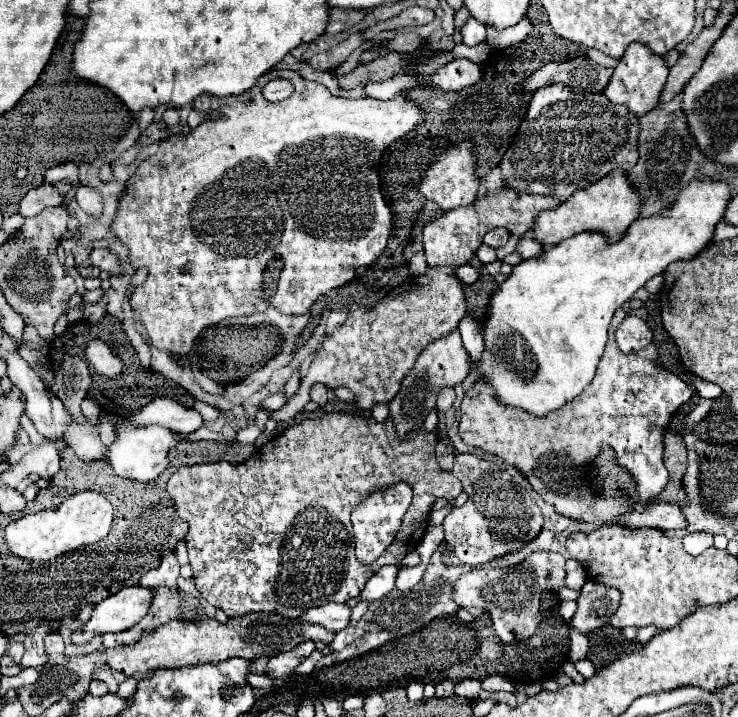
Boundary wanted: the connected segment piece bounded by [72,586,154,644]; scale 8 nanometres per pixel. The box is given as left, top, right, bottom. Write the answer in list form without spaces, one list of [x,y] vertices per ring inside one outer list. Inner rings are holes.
[[[130,586],[108,596],[94,606],[90,620],[76,628],[72,634],[74,644],[84,644],[90,638],[104,632],[124,632],[136,624],[136,620],[148,614],[154,600],[154,588]]]

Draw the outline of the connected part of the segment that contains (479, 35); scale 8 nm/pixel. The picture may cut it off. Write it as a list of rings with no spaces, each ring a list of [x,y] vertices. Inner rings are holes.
[[[470,18],[462,28],[462,36],[464,36],[466,46],[476,46],[476,44],[486,40],[486,26]]]

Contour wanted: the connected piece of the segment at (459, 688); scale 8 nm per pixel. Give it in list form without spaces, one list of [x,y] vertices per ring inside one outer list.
[[[466,678],[466,680],[458,680],[458,682],[456,682],[456,696],[468,698],[468,700],[476,700],[478,694],[480,694],[480,690],[482,690],[480,680]]]

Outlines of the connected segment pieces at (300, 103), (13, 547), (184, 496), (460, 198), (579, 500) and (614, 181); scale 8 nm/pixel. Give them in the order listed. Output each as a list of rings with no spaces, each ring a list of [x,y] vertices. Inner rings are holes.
[[[270,70],[258,80],[258,84],[254,88],[246,90],[244,94],[226,96],[226,98],[200,96],[194,100],[192,106],[200,114],[208,114],[208,112],[216,110],[216,112],[222,112],[222,116],[214,118],[214,120],[204,118],[200,122],[200,126],[196,126],[190,134],[172,134],[170,138],[162,140],[158,152],[152,158],[148,158],[146,162],[142,162],[136,170],[136,176],[126,182],[126,190],[122,194],[122,198],[118,200],[118,210],[116,210],[116,216],[110,224],[110,230],[116,236],[116,240],[120,240],[128,248],[128,262],[136,270],[140,270],[140,268],[148,270],[148,278],[140,286],[140,293],[134,293],[134,298],[131,299],[132,310],[140,316],[140,322],[146,328],[150,344],[158,350],[174,352],[174,354],[190,352],[194,348],[194,340],[196,340],[198,332],[204,326],[220,322],[228,316],[250,316],[252,312],[254,314],[262,312],[268,306],[276,308],[282,314],[302,316],[328,290],[342,288],[350,280],[360,278],[376,262],[376,258],[384,252],[393,227],[392,212],[382,196],[382,190],[380,190],[380,176],[378,176],[380,156],[382,156],[384,148],[388,148],[388,144],[392,144],[392,140],[400,140],[400,136],[406,136],[408,132],[412,132],[412,128],[416,128],[416,124],[420,124],[420,120],[422,120],[422,112],[420,112],[418,104],[406,100],[402,94],[396,94],[392,100],[386,100],[386,102],[376,100],[376,98],[358,98],[358,100],[338,98],[338,96],[332,96],[322,84],[306,82],[294,70]],[[276,76],[284,76],[284,78],[292,80],[294,94],[288,100],[272,104],[262,96],[262,86]],[[270,260],[272,260],[272,296],[268,296],[268,300],[264,300],[262,298],[262,282],[264,282],[264,270],[270,264]]]
[[[86,490],[70,496],[58,508],[42,510],[10,522],[4,530],[4,540],[8,550],[14,552],[16,556],[24,558],[29,563],[44,564],[58,558],[60,554],[58,548],[64,548],[64,552],[72,552],[80,546],[104,540],[110,532],[110,524],[112,524],[112,504],[104,496]]]
[[[334,412],[316,420],[306,420],[274,436],[244,464],[214,462],[178,468],[168,480],[168,492],[178,516],[190,526],[186,544],[196,590],[208,604],[224,610],[228,616],[266,612],[298,618],[308,608],[326,602],[346,602],[348,598],[358,596],[372,574],[386,564],[400,566],[408,550],[420,544],[434,500],[440,496],[452,500],[462,492],[458,478],[438,466],[434,456],[436,442],[438,436],[434,432],[428,434],[422,428],[408,434],[404,440],[396,438],[390,418],[384,424],[378,424],[374,418],[364,420]],[[396,482],[406,482],[414,488],[414,500],[408,508],[402,530],[376,564],[362,566],[354,556],[350,512],[374,490]]]
[[[462,142],[456,148],[448,148],[446,152],[442,152],[434,162],[432,168],[426,170],[424,180],[420,180],[420,192],[424,198],[434,200],[444,212],[456,208],[456,206],[472,206],[476,200],[476,192],[478,192],[478,184],[480,180],[474,174],[474,166],[476,166],[476,158],[472,154],[472,142]]]
[[[620,308],[610,324],[610,338],[606,344],[606,350],[598,362],[598,370],[594,380],[586,386],[586,390],[572,400],[572,404],[566,404],[564,408],[544,416],[534,418],[518,408],[506,408],[504,404],[496,402],[494,392],[488,384],[478,382],[474,384],[464,400],[460,410],[460,438],[470,448],[480,448],[488,456],[498,456],[502,462],[514,466],[530,484],[532,488],[542,496],[546,504],[550,504],[558,514],[580,520],[580,522],[618,522],[626,528],[684,528],[686,520],[678,506],[658,502],[655,497],[668,483],[668,470],[662,464],[662,450],[664,450],[664,434],[668,430],[668,424],[672,420],[672,414],[692,398],[692,388],[680,380],[670,370],[662,368],[658,362],[658,344],[652,342],[648,348],[642,348],[632,354],[622,354],[614,342],[614,332],[618,328],[618,322],[626,318],[626,310]],[[602,446],[610,446],[616,454],[616,464],[626,468],[634,482],[636,482],[636,498],[632,496],[614,496],[614,498],[602,498],[594,486],[590,486],[590,470],[596,468],[596,458],[600,456]]]
[[[616,168],[602,180],[590,184],[588,188],[574,192],[560,206],[540,212],[534,220],[532,232],[534,232],[534,238],[544,246],[554,246],[562,242],[564,238],[570,238],[580,232],[592,232],[592,230],[602,232],[610,244],[624,236],[626,228],[638,218],[638,212],[640,212],[640,196],[632,190],[624,170]]]

